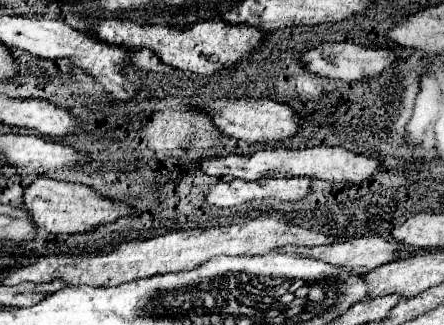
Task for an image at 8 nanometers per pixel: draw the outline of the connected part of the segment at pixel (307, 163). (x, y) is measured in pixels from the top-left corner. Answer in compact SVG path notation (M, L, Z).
M302 147L302 149L260 149L254 153L228 153L218 157L202 157L198 161L198 171L206 175L230 175L240 177L246 181L256 181L264 177L294 177L294 175L306 175L306 177L318 177L326 181L352 181L360 183L374 175L378 171L378 161L368 159L364 155L354 155L352 151L346 151L342 147Z

